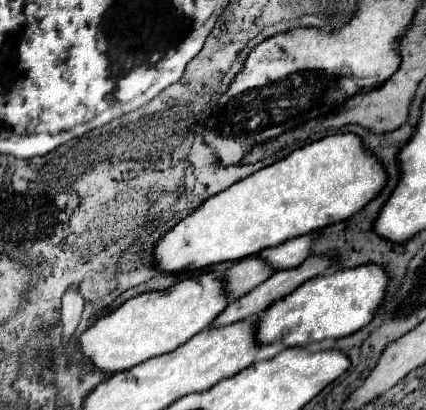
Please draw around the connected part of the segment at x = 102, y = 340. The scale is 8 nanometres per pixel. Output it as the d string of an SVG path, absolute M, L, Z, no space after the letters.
M217 273L187 277L165 291L143 293L129 299L113 313L97 319L79 341L79 351L101 371L125 371L151 357L175 351L199 331L211 327L215 317L229 305L225 283Z

